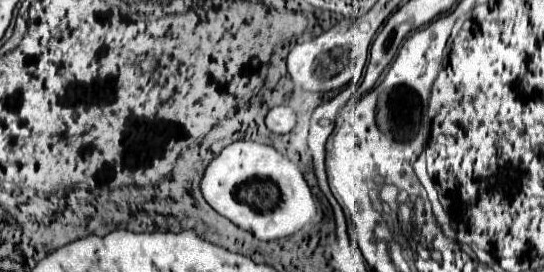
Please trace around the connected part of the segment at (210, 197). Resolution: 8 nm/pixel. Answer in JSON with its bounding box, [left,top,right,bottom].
[200,140,316,242]

